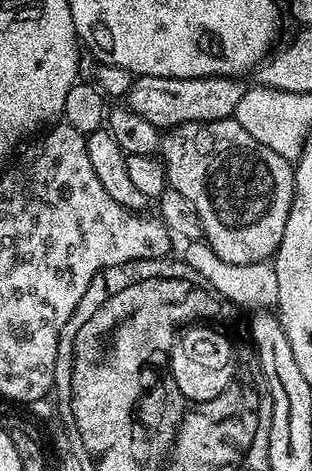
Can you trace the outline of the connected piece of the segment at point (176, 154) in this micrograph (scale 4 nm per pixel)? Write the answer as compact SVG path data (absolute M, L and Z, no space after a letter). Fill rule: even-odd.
M233 117L169 128L162 137L160 158L166 164L168 186L183 197L188 197L196 213L200 213L204 243L214 250L214 259L228 261L232 265L252 265L273 260L284 237L288 213L294 200L294 168L290 161L256 141Z

